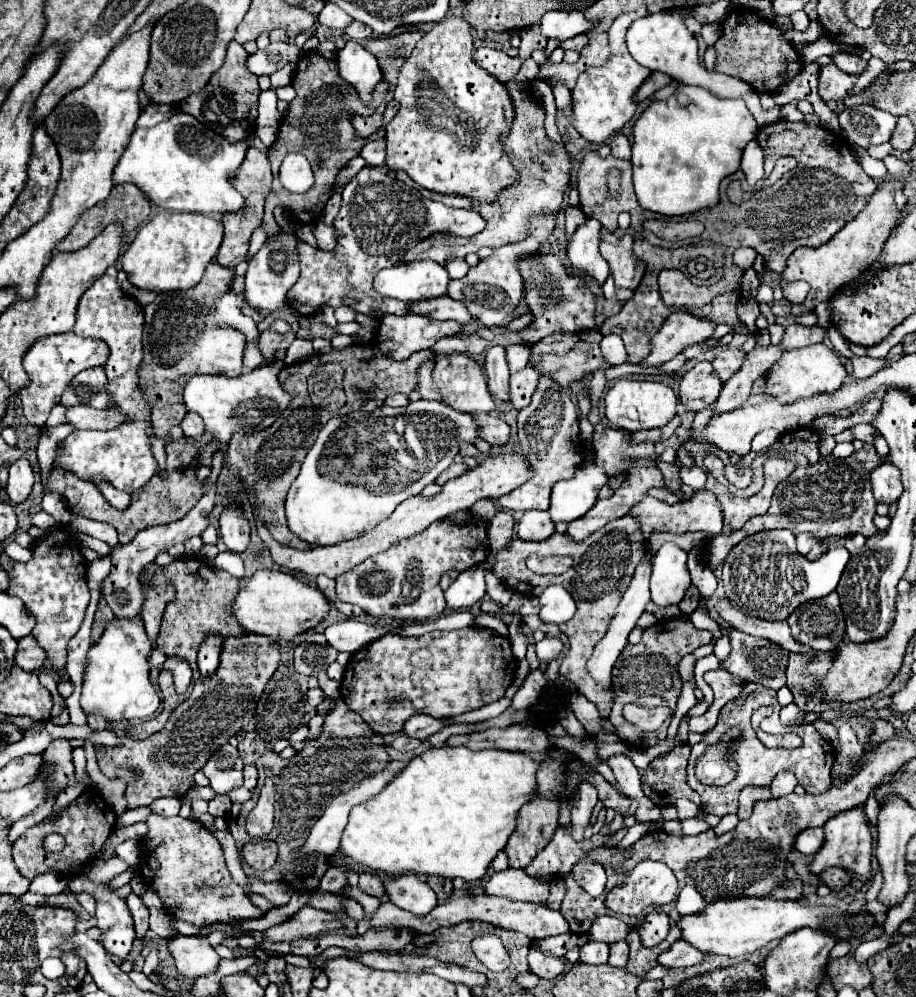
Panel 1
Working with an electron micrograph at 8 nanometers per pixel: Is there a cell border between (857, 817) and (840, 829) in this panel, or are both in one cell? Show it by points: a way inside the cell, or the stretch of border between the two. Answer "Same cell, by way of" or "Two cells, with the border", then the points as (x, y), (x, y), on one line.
Same cell, by way of (844, 820)

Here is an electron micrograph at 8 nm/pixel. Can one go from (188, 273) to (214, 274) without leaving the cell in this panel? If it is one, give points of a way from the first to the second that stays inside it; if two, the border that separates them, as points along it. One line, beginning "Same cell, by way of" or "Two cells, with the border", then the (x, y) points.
Two cells, with the border (158, 293), (184, 291), (192, 288), (192, 286), (200, 282), (206, 266), (213, 260)

